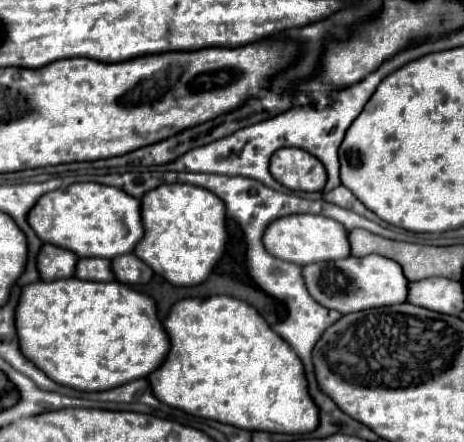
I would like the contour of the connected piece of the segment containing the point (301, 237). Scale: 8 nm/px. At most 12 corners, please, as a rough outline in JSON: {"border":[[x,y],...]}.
{"border":[[323,215],[269,225],[265,249],[311,265],[351,257],[349,233]]}

